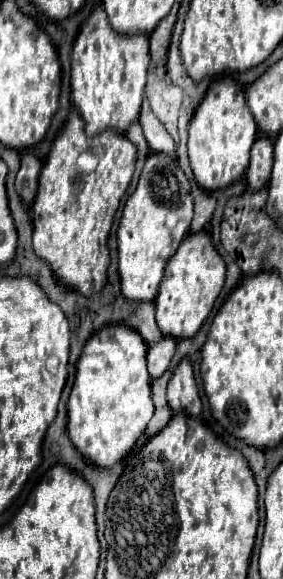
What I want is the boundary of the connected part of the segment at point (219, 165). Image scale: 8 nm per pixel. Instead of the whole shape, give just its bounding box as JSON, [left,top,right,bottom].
[189,78,259,192]

